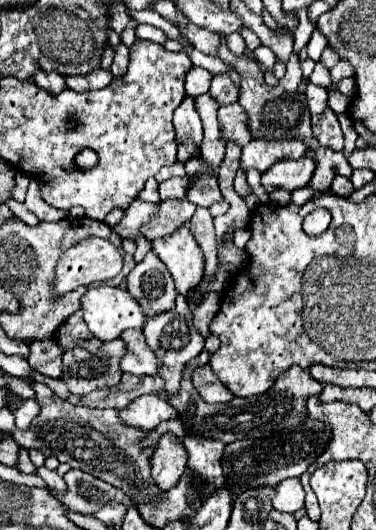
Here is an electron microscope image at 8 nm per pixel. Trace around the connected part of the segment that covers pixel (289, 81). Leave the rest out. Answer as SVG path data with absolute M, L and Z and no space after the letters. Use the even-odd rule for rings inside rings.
M291 53L289 61L287 61L287 73L285 77L279 81L279 85L287 91L295 91L303 81L303 73L301 73L301 61L297 53Z

